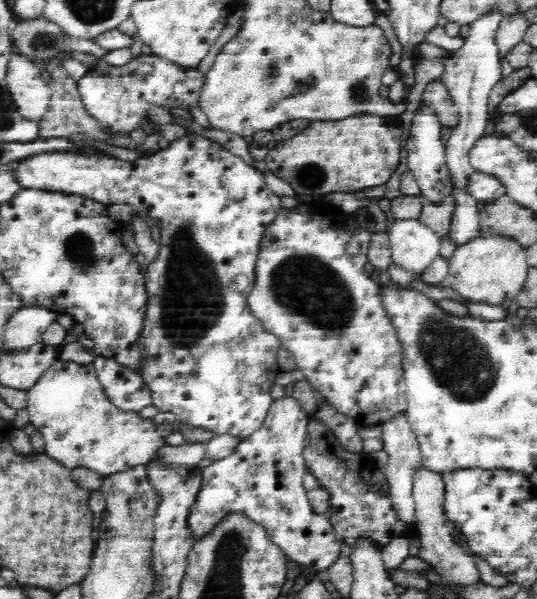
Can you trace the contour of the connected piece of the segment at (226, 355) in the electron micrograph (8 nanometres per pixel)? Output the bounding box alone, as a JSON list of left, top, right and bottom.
[16,131,282,440]

